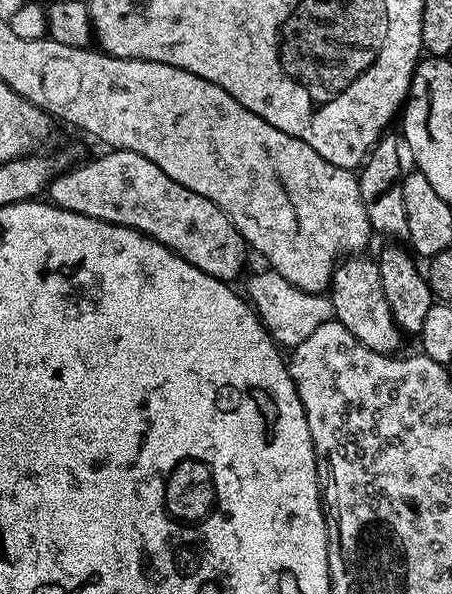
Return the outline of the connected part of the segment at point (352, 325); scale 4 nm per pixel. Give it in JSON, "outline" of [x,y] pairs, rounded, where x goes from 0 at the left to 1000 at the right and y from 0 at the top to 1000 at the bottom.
{"outline":[[[790,428],[763,434],[737,458],[737,476],[723,497],[737,512],[737,529],[812,589],[876,594],[892,571],[887,551],[865,529],[865,515],[856,515],[856,495],[847,495],[847,475],[838,461],[832,436],[805,438],[805,429]]]}

